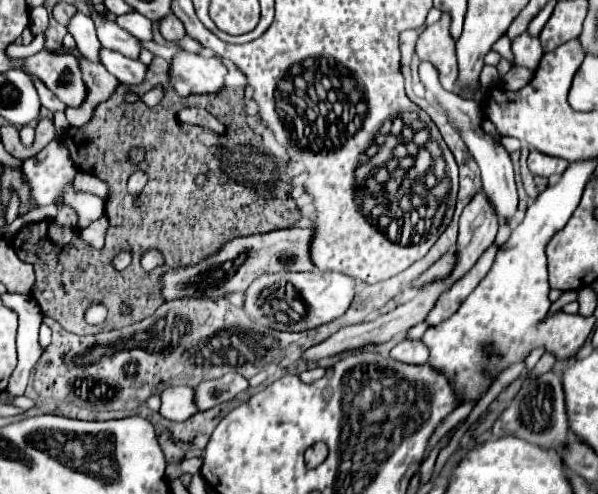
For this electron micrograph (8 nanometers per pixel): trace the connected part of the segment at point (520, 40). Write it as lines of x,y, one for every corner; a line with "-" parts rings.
522,33
516,39
512,39
512,53
514,53
514,65
522,67
538,67
542,57
540,39
532,37
530,33

